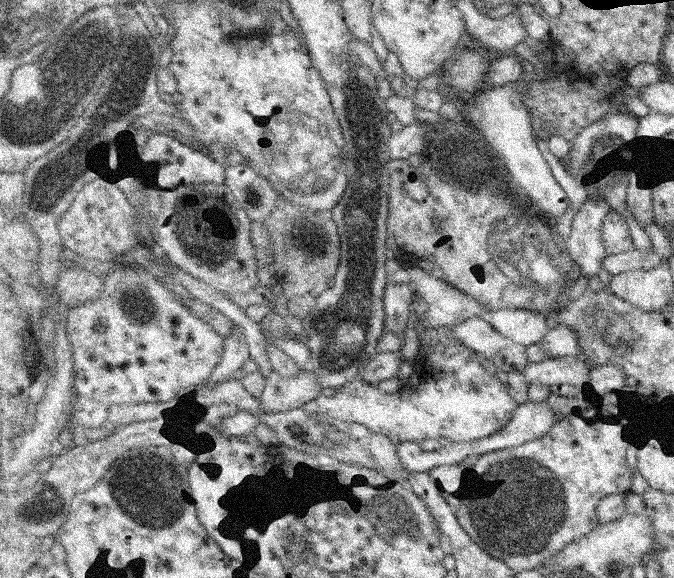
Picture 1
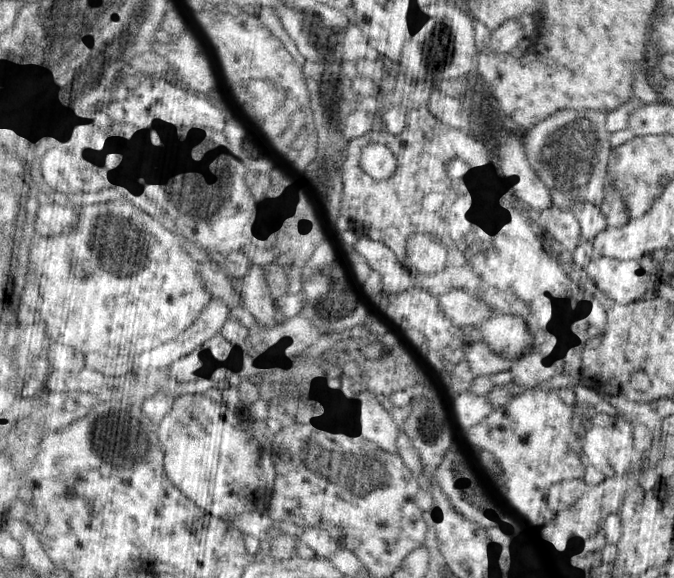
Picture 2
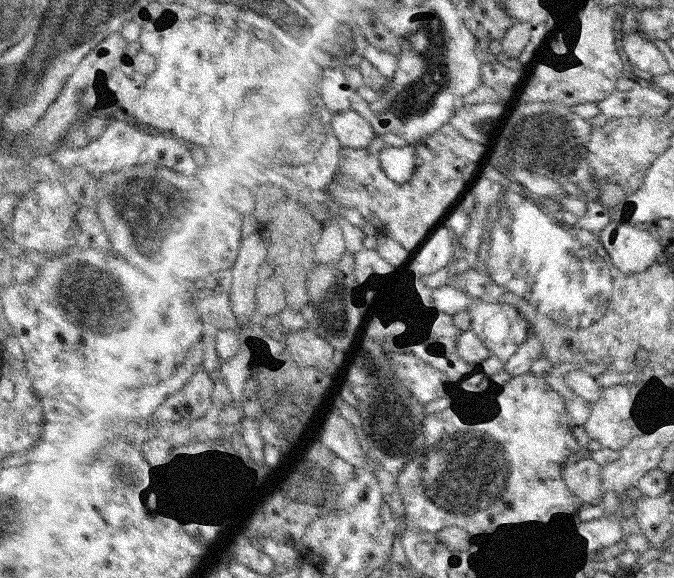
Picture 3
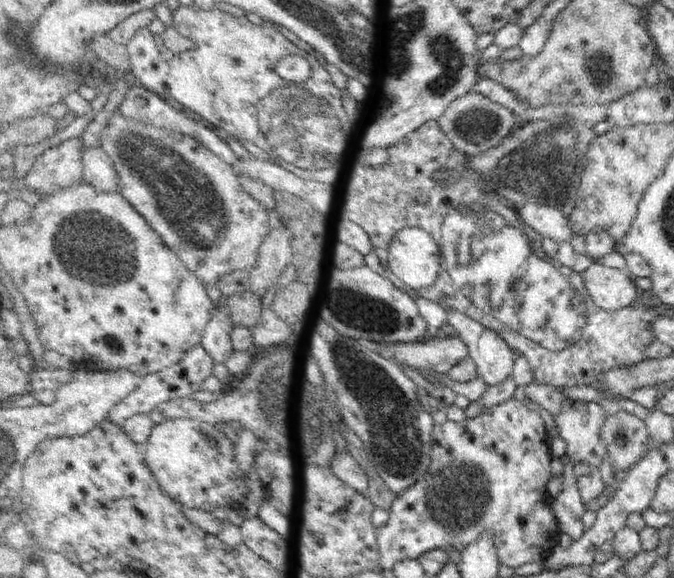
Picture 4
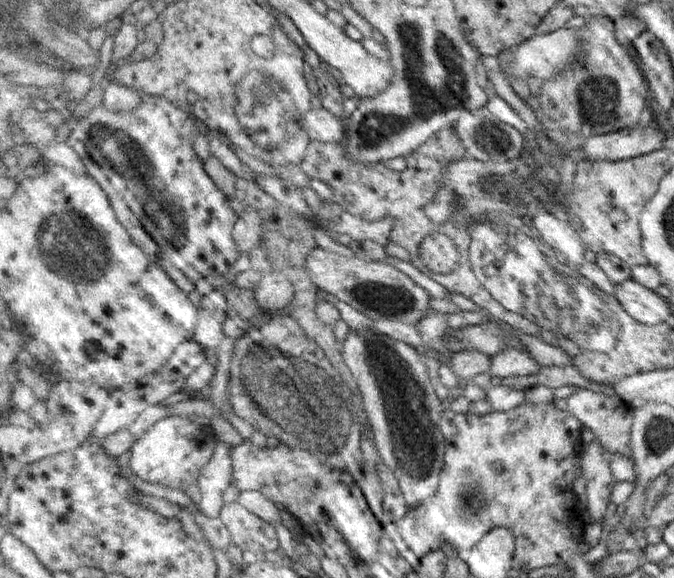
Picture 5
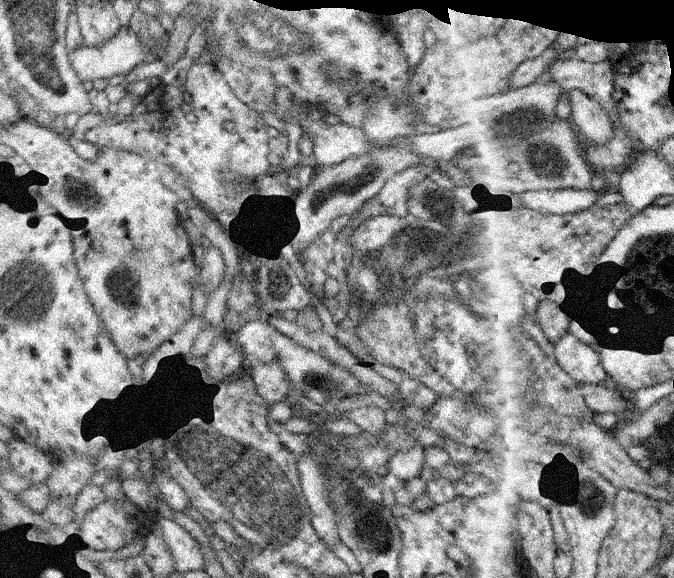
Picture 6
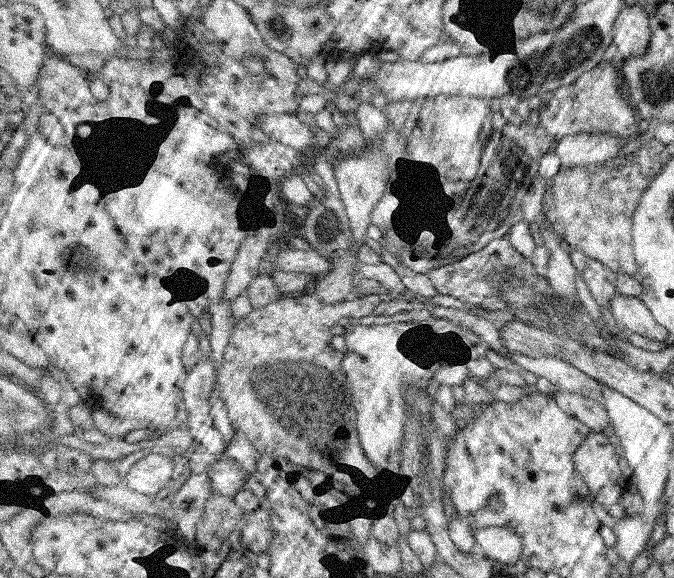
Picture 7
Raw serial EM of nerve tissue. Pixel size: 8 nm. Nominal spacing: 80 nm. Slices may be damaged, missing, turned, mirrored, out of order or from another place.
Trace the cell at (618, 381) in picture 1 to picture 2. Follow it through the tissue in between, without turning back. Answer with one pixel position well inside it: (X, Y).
(533, 370)

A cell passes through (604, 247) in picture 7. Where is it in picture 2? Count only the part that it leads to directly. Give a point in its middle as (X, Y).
(642, 169)

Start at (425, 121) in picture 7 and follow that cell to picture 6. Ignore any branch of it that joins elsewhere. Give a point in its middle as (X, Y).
(394, 195)

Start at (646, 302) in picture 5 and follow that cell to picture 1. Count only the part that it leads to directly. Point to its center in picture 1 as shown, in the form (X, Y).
(650, 291)

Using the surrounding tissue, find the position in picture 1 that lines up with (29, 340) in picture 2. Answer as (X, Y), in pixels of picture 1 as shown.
(49, 398)

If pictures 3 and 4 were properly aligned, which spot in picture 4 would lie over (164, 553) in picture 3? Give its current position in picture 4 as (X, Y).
(140, 506)

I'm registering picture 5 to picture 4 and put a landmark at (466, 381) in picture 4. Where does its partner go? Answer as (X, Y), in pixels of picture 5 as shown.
(488, 366)

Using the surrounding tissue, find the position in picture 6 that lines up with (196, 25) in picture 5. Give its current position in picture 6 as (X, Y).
(166, 103)

